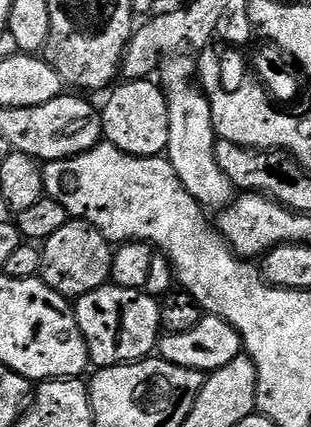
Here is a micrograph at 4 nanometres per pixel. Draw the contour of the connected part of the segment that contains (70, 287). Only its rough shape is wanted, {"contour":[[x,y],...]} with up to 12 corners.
{"contour":[[68,219],[41,245],[39,277],[68,299],[111,281],[113,245]]}

